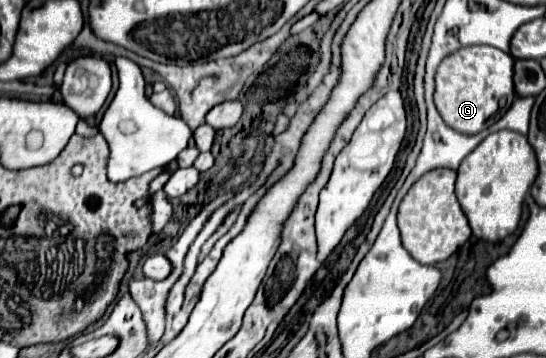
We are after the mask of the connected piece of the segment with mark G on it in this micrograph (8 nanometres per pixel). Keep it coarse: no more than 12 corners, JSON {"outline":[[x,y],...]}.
{"outline":[[466,46],[436,70],[434,104],[478,134],[516,100],[514,58]]}

